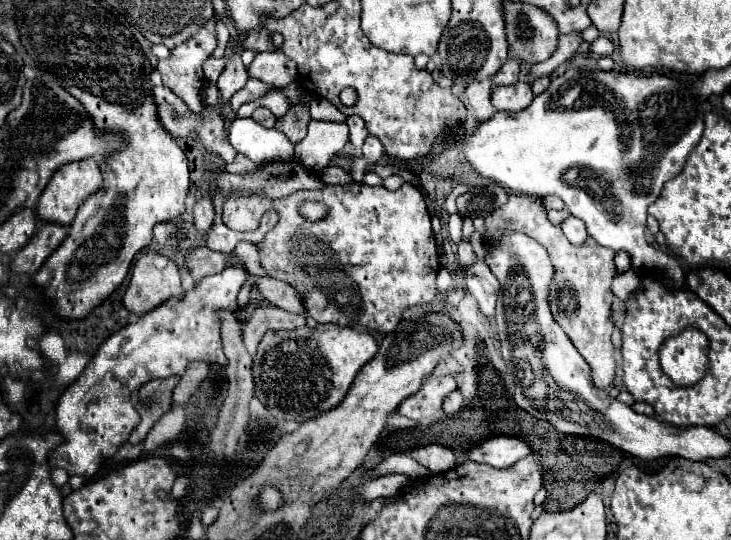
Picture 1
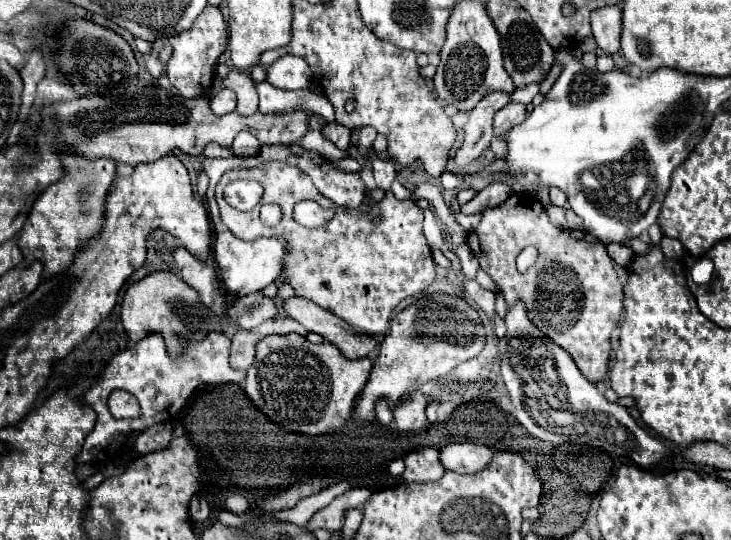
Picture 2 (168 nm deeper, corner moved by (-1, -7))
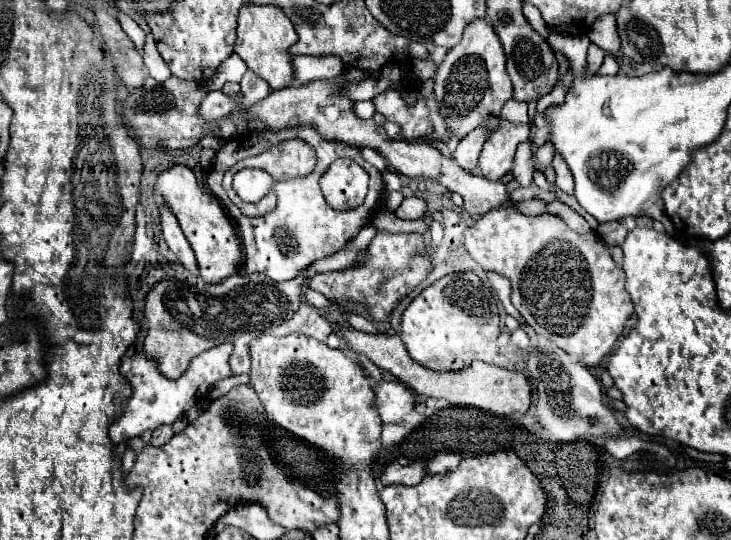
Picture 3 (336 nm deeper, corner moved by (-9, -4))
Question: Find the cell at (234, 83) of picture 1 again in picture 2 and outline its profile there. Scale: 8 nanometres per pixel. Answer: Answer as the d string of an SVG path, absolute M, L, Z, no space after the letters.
M221 89L209 103L211 111L215 115L225 115L225 113L231 113L235 111L237 107L237 97L235 97L235 91L233 89Z

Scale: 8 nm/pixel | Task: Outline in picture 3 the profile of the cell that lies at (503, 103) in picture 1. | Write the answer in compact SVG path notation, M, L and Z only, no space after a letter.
M501 120L495 134L485 142L483 152L479 156L481 174L489 180L499 180L511 170L513 154L519 142L529 138L529 124L513 124L509 120Z

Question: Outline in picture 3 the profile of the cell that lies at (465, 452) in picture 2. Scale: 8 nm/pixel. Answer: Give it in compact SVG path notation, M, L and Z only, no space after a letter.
M439 452L429 462L429 474L443 474L449 470L455 470L461 464L463 456L459 452Z

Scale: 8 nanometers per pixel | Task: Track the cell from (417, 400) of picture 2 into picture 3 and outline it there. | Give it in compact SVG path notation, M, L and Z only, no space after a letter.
M381 382L375 386L375 400L383 422L401 424L403 416L415 410L415 394L403 382Z

